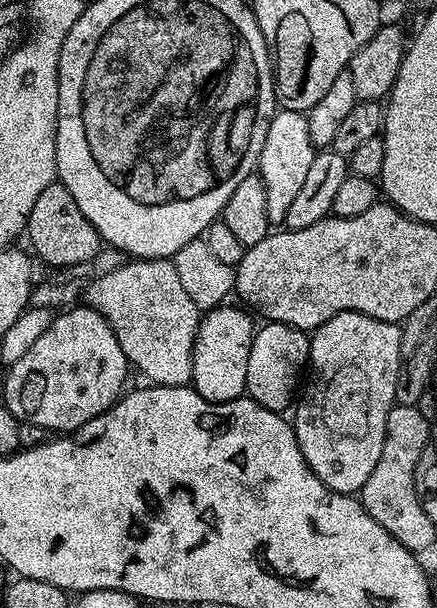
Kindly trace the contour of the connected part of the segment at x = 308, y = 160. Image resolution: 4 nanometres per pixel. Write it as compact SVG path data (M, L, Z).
M279 109L265 131L265 143L261 147L257 172L265 183L265 209L269 211L272 226L284 224L289 215L289 206L293 198L305 183L305 174L309 171L317 152L313 139L309 139L309 123L304 114L288 109Z

